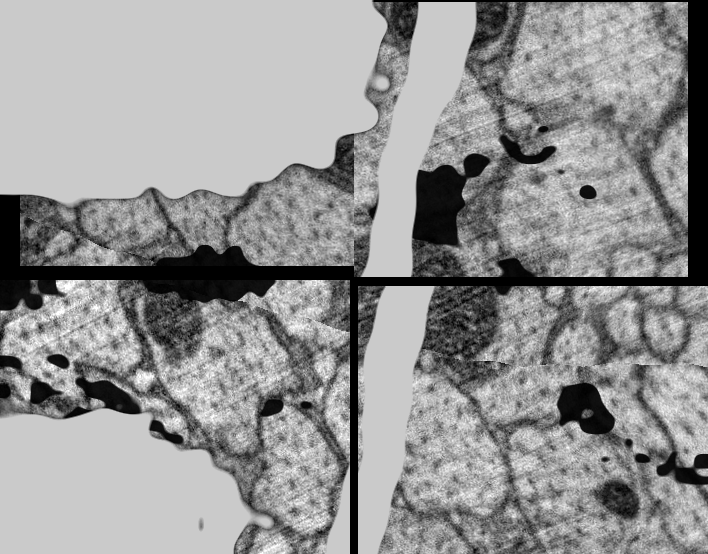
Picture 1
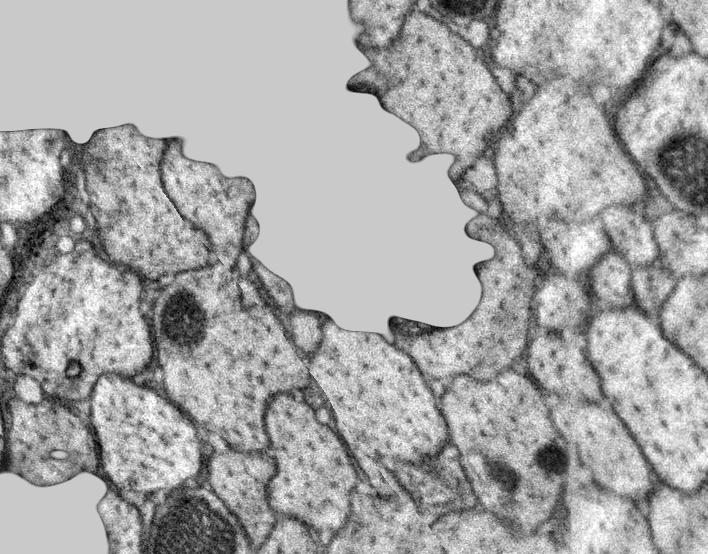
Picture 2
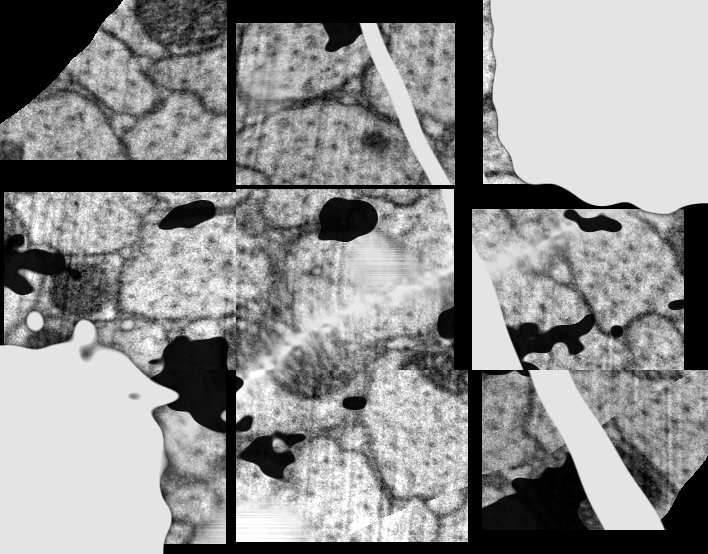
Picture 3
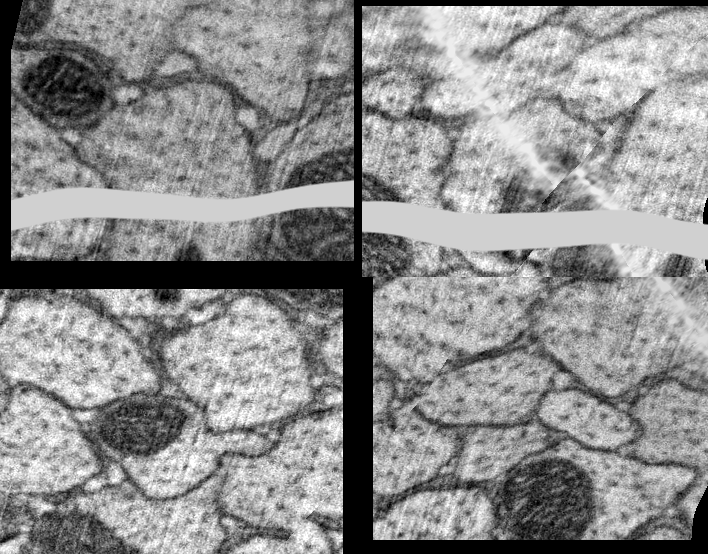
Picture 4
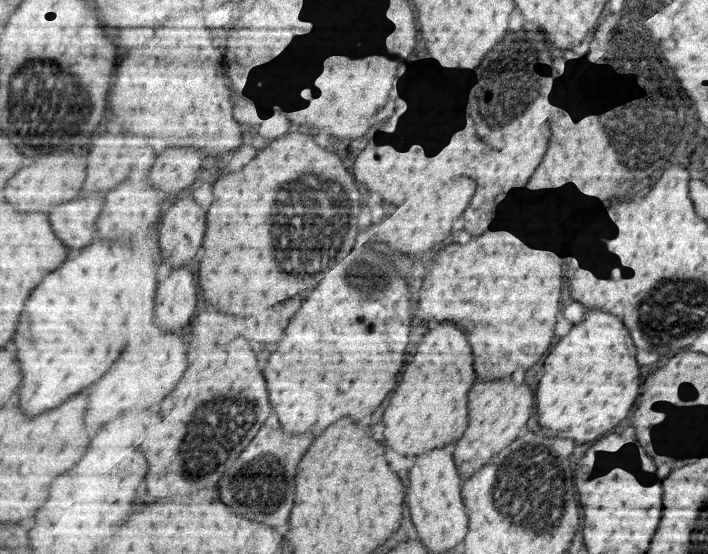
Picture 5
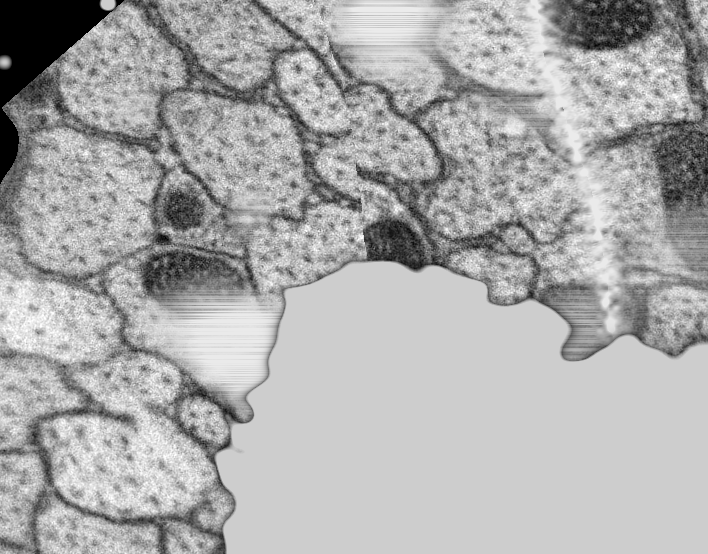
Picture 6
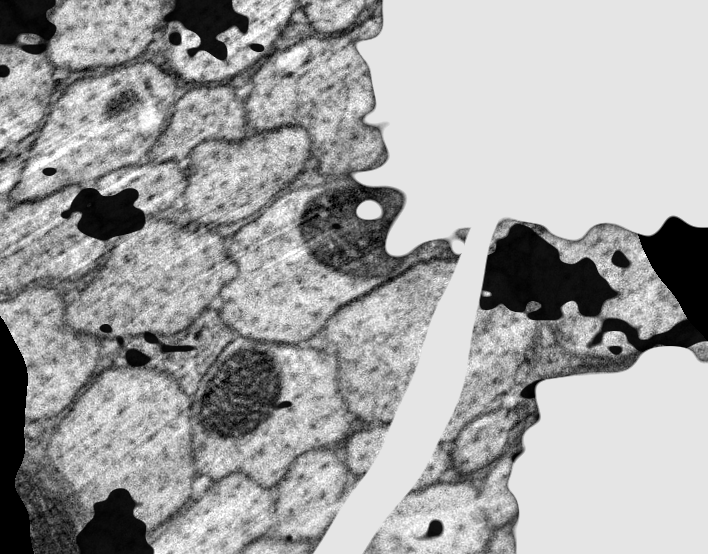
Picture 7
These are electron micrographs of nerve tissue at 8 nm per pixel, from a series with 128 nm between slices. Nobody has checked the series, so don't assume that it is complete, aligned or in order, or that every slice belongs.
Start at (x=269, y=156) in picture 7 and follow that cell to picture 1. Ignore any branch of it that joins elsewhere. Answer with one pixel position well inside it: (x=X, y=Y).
(x=299, y=470)

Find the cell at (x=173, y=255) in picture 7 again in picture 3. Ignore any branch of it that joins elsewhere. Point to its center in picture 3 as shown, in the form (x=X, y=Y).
(x=84, y=197)

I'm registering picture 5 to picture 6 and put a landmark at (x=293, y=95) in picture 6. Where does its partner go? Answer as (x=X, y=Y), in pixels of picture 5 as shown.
(x=427, y=494)

